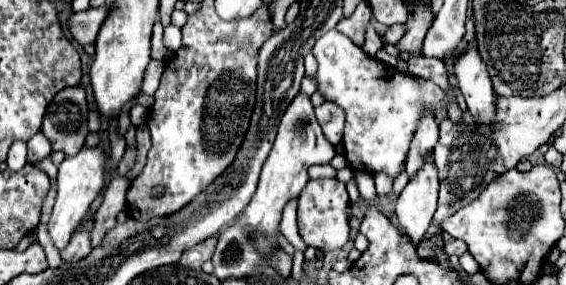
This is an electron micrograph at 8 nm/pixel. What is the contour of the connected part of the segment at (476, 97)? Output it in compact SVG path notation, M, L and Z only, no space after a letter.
M467 47L463 53L455 57L455 75L459 81L459 89L465 95L467 107L471 115L483 123L493 123L493 103L495 93L491 87L491 79L487 67L477 51L477 47Z

